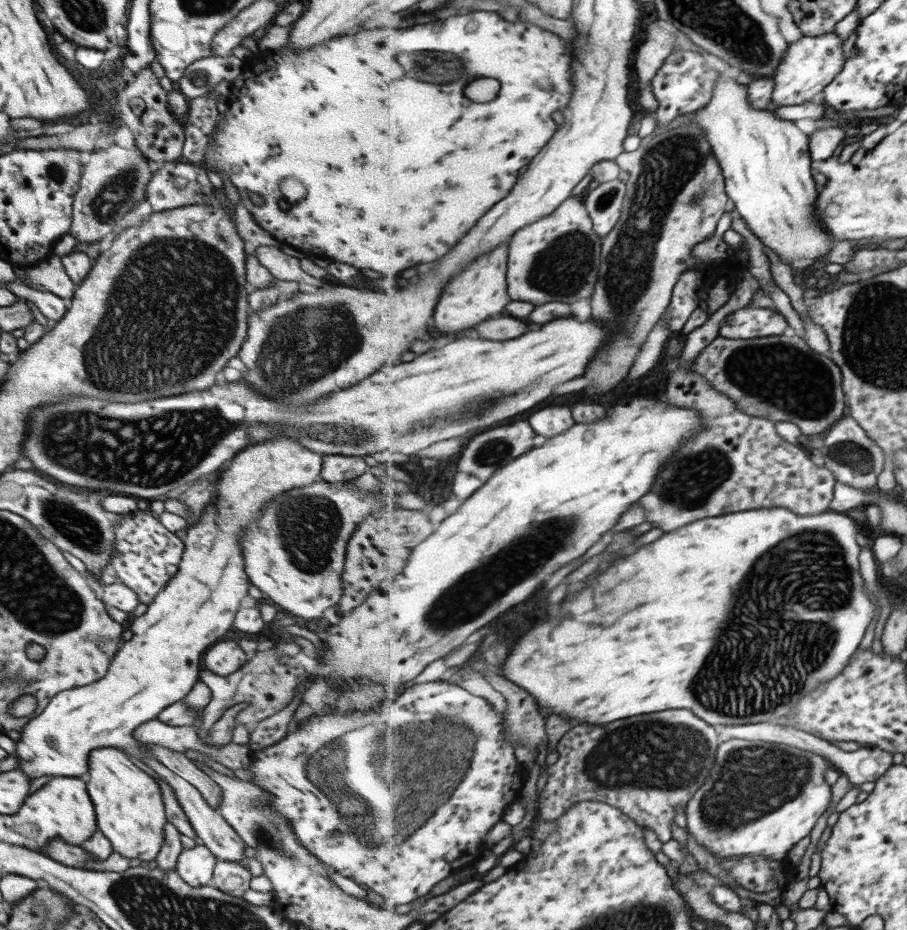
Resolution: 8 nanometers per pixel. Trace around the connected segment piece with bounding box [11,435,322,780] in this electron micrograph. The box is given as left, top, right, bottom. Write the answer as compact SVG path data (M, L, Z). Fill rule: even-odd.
M281 435L277 440L264 440L259 441L257 444L251 444L251 446L244 446L237 454L234 454L225 464L223 464L217 472L214 474L214 501L207 505L202 513L198 516L197 522L194 522L191 526L186 527L186 536L182 540L184 544L182 555L177 567L177 572L174 576L167 581L165 587L155 595L153 601L149 602L145 613L141 617L135 618L131 621L129 626L129 631L132 632L131 639L127 642L121 641L119 644L118 651L113 656L111 663L106 670L105 676L99 681L92 682L81 687L70 688L69 690L62 690L58 692L55 696L49 699L47 706L41 710L41 714L37 714L37 717L27 721L25 727L21 729L18 733L21 733L21 737L15 741L16 751L13 756L19 759L20 765L19 769L24 772L31 780L34 778L39 778L39 776L55 776L55 777L85 777L88 765L88 754L90 750L101 748L101 747L117 747L118 749L123 749L127 754L141 760L140 750L138 749L137 742L132 738L132 731L147 720L156 719L157 715L161 713L166 706L173 704L175 701L181 701L182 698L192 689L192 686L198 681L199 674L199 660L201 660L201 654L204 654L203 650L207 646L211 646L217 638L221 638L233 621L233 615L239 610L239 604L245 594L247 594L247 575L244 571L244 558L242 554L239 553L242 550L242 546L238 541L238 538L242 538L242 532L246 530L248 524L256 522L256 520L261 516L262 508L264 504L267 504L274 496L279 496L282 492L286 490L291 490L291 488L299 488L299 486L307 486L311 482L315 482L320 476L322 463L322 455L319 453L311 452L307 448L303 448L300 442L295 442L291 440L291 437L285 438L285 435Z

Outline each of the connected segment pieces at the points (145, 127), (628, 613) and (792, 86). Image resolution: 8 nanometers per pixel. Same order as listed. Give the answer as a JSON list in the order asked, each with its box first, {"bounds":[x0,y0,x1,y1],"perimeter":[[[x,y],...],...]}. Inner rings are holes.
[{"bounds":[115,65,184,164],"perimeter":[[[149,65],[134,74],[133,80],[116,92],[115,109],[119,120],[133,134],[135,148],[141,151],[147,161],[157,164],[181,160],[184,142],[182,122],[173,118],[168,110],[166,91],[159,85],[159,78],[153,75]]]},{"bounds":[499,507,875,726],"perimeter":[[[775,507],[769,510],[745,510],[737,514],[705,518],[693,522],[693,526],[685,526],[685,530],[663,534],[657,542],[643,546],[633,556],[625,558],[617,566],[609,568],[605,574],[597,576],[597,584],[595,580],[589,582],[581,590],[581,596],[575,594],[571,600],[561,604],[561,608],[565,610],[565,622],[563,614],[549,616],[549,622],[547,620],[537,622],[525,636],[517,640],[511,656],[503,666],[503,672],[499,674],[523,686],[531,696],[535,696],[539,706],[545,706],[547,712],[565,714],[581,722],[607,724],[611,720],[677,708],[693,710],[709,724],[739,726],[739,724],[769,722],[771,718],[787,716],[799,704],[799,700],[811,694],[819,684],[839,676],[843,668],[851,662],[855,652],[859,651],[859,644],[863,642],[875,616],[875,604],[867,596],[863,586],[863,576],[859,570],[859,554],[861,546],[857,540],[857,526],[853,518],[843,516],[843,513],[827,511],[821,514],[800,515],[788,508]],[[787,604],[795,604],[795,610],[783,610]]]},{"bounds":[773,32,847,108],"perimeter":[[[835,32],[812,37],[802,35],[800,39],[790,42],[785,56],[773,75],[776,80],[773,104],[776,104],[777,108],[795,106],[811,102],[816,98],[816,94],[823,93],[825,87],[835,81],[844,69],[847,59],[845,59],[843,41],[841,35]]]}]

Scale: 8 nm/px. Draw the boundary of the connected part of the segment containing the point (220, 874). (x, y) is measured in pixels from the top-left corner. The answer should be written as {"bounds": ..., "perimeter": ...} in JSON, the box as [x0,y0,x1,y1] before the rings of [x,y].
{"bounds":[211,860,251,897],"perimeter":[[[216,860],[212,870],[211,884],[229,896],[241,897],[243,892],[249,888],[251,877],[246,865]]]}

